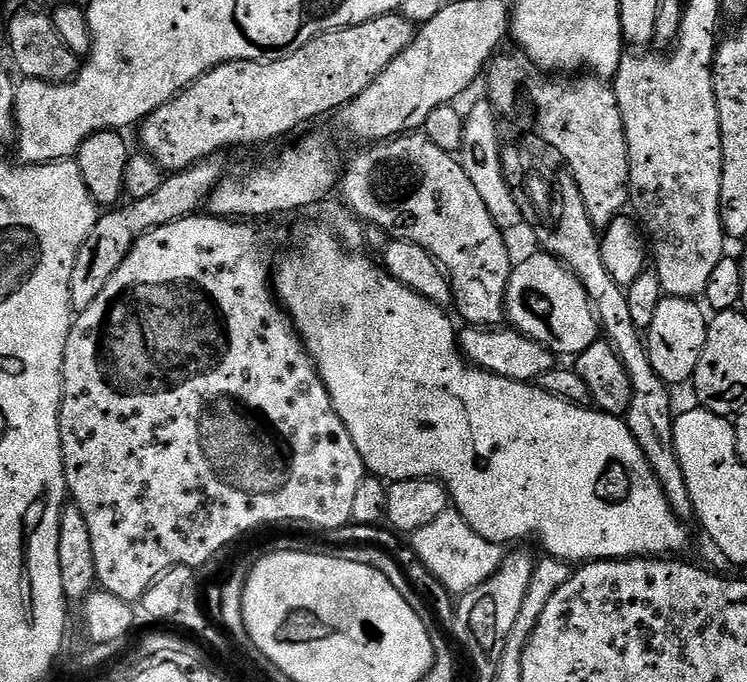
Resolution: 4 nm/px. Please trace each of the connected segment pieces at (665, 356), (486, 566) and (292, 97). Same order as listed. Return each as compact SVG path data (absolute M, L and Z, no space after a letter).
M665 296L658 302L658 311L654 314L654 322L646 330L646 343L650 362L654 370L663 378L665 384L687 385L698 366L698 358L702 358L702 346L706 346L709 317L704 316L705 309L699 308L695 299L687 300L681 296Z
M454 510L438 514L430 526L422 526L411 533L410 540L417 558L455 594L469 592L474 586L486 582L486 578L498 571L506 555L501 545L482 538L482 534L475 532L466 518Z
M399 14L380 16L377 20L362 22L349 28L335 28L333 32L323 32L316 36L302 50L294 50L281 60L231 60L210 69L185 88L179 96L154 110L139 125L140 144L145 153L158 162L165 173L181 172L194 166L200 160L223 153L223 148L240 148L243 144L264 144L284 136L327 112L335 113L350 103L410 42L417 29L411 20Z

